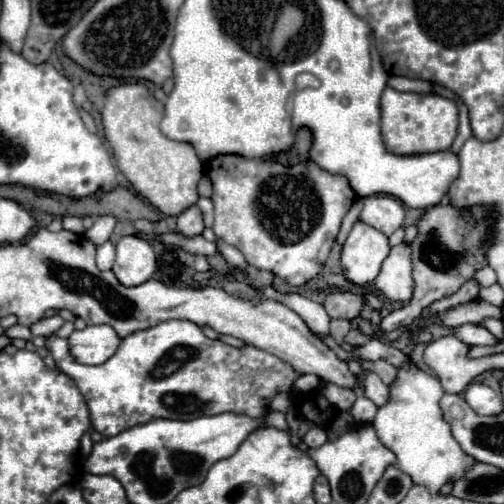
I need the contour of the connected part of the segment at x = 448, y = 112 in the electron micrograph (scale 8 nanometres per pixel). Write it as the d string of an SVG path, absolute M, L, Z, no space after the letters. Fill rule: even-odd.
M386 88L382 94L382 140L386 150L398 156L418 156L448 150L458 130L458 108L442 96L424 96Z

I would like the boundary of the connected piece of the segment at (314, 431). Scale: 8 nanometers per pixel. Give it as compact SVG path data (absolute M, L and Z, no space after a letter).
M312 426L312 428L306 432L304 442L306 442L310 448L318 448L318 446L322 446L324 442L328 442L328 432L326 432L324 428L320 428L320 426Z

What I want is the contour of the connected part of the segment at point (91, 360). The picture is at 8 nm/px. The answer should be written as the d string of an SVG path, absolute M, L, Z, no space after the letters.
M86 326L84 330L74 330L68 338L70 342L70 352L72 356L82 362L82 364L104 364L110 356L114 356L114 352L118 350L120 346L120 338L116 334L116 330L112 326Z

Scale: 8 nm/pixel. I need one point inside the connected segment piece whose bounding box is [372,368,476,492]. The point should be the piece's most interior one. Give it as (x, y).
(410, 424)

